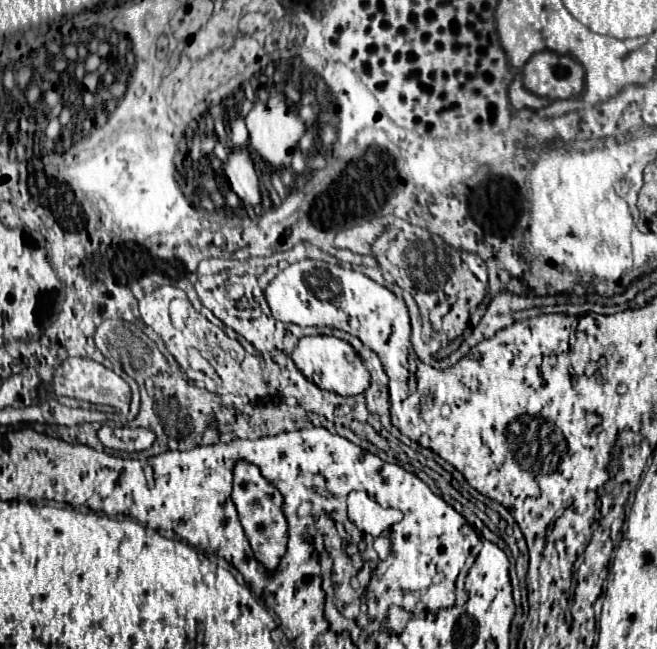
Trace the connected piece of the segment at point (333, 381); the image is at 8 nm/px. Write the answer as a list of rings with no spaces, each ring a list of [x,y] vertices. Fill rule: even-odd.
[[[302,337],[292,353],[292,361],[296,363],[298,371],[312,383],[316,383],[320,389],[334,391],[342,397],[348,395],[358,395],[370,385],[370,373],[362,365],[362,359],[358,353],[352,349],[350,343],[336,339],[336,337]]]

